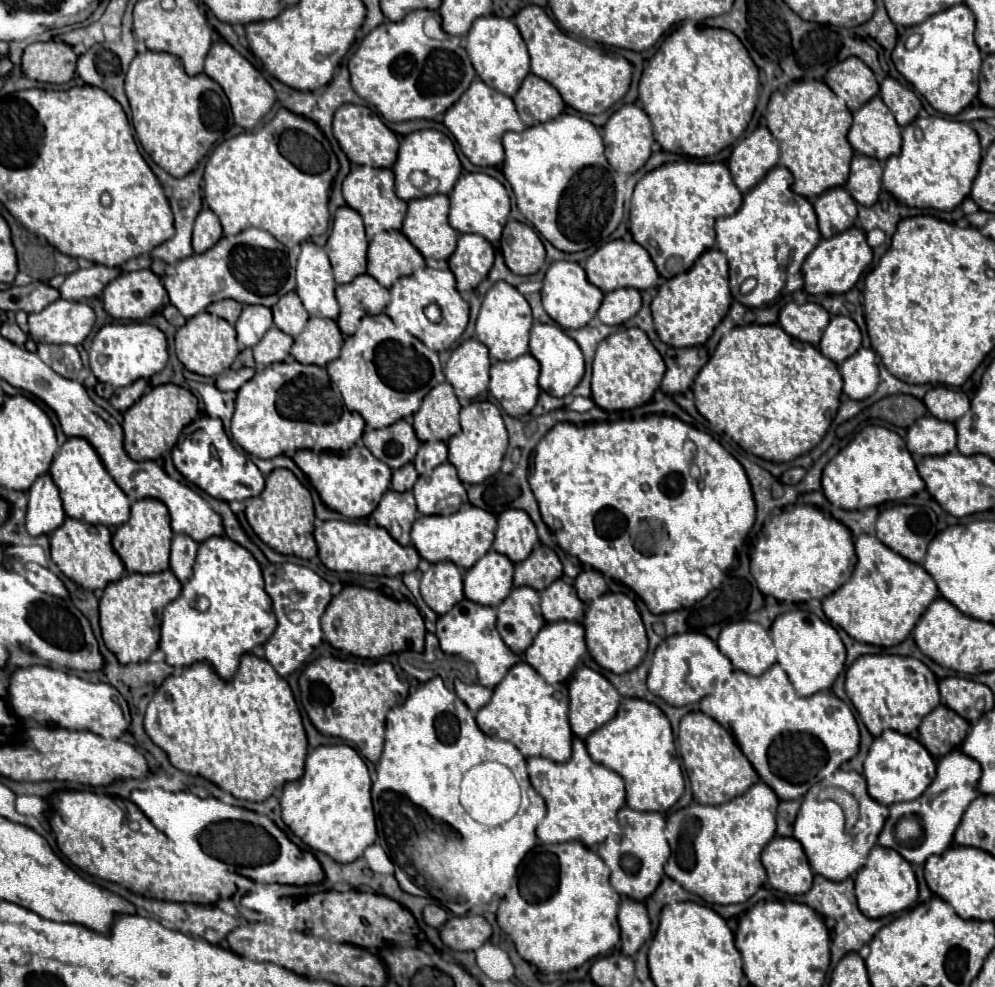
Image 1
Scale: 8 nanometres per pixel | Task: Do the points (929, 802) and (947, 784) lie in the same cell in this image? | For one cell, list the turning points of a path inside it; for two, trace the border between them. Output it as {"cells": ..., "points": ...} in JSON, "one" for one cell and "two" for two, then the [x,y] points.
{"cells":"one","points":[[930,794]]}

